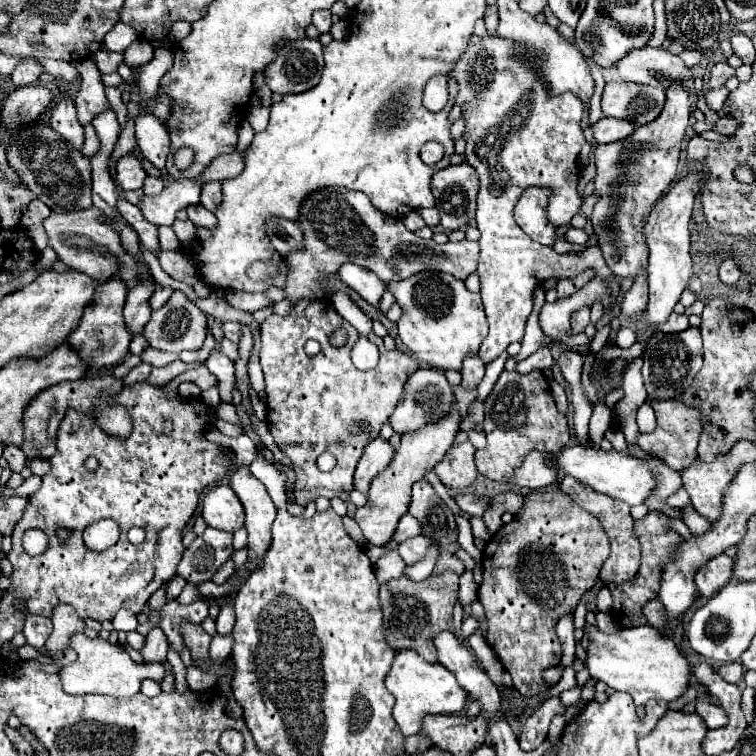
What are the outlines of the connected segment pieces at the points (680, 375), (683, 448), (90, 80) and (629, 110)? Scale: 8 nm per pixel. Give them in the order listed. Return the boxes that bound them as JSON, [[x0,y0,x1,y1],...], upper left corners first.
[[642,328,702,398],[636,400,702,472],[74,56,110,126],[602,82,664,124]]

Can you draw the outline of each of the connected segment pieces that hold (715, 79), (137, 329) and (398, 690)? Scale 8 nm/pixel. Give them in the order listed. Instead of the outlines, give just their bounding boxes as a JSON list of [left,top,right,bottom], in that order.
[[708,60,736,88],[124,282,154,336],[386,650,468,736]]

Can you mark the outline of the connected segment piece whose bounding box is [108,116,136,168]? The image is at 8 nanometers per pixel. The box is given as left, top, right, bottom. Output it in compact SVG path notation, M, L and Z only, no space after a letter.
M128 116L128 124L122 130L120 138L118 138L118 144L116 144L116 148L114 148L114 152L112 152L110 160L108 160L108 168L112 168L118 158L122 158L124 154L132 152L134 148L136 148L136 140L134 140L134 120Z

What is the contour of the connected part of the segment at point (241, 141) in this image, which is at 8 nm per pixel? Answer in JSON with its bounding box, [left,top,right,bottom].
[236,126,254,152]

